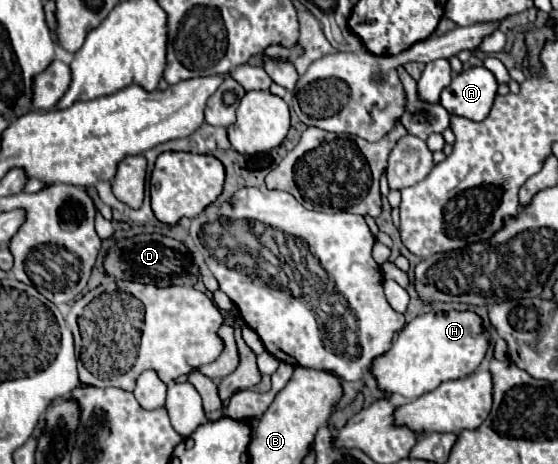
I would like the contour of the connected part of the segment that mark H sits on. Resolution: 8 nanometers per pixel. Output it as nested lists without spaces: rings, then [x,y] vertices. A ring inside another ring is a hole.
[[[431,311],[409,321],[397,335],[391,349],[371,363],[377,387],[385,393],[399,393],[417,399],[433,391],[443,381],[463,379],[483,361],[489,349],[489,333],[483,329],[479,315],[471,311]]]

